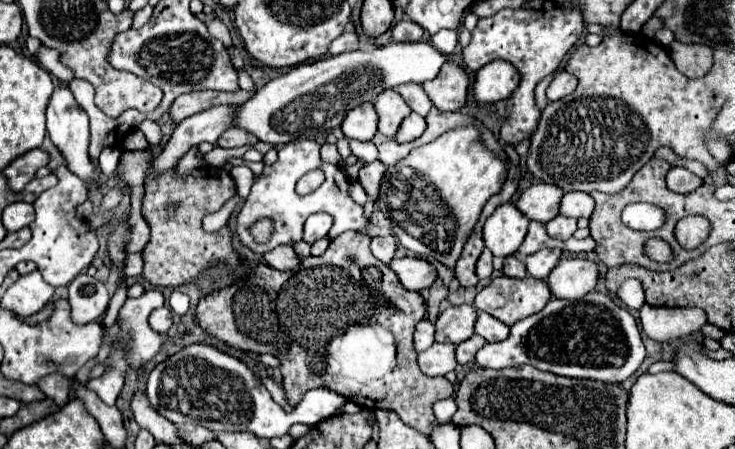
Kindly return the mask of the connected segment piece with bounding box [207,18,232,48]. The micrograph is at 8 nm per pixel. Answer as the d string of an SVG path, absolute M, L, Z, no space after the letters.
M215 18L207 24L207 27L211 36L221 40L223 44L225 44L226 48L232 46L232 39L229 30L220 19Z

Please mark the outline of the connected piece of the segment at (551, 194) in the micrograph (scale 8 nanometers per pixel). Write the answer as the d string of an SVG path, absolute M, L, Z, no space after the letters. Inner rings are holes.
M543 182L533 184L519 196L517 208L529 220L547 224L559 214L561 196L563 196L563 190L559 190L559 186L551 186Z

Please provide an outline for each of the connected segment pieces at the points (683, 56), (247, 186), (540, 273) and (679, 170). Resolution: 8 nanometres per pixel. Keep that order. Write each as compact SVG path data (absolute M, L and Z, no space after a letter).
M675 40L669 44L669 52L677 70L687 78L701 78L713 66L713 48L709 46L683 44Z
M235 166L235 168L231 170L231 176L233 176L235 184L237 184L237 194L239 194L241 198L247 198L247 196L249 196L249 190L251 190L251 186L253 186L253 182L255 182L253 172L251 172L247 166Z
M543 248L531 256L525 258L525 266L527 266L527 274L533 278L547 278L549 272L555 268L555 264L561 258L561 250L559 248Z
M673 166L667 176L665 176L667 186L671 188L671 192L679 192L679 194L687 194L693 192L695 188L701 186L701 178L695 176L693 172L689 172L683 166Z

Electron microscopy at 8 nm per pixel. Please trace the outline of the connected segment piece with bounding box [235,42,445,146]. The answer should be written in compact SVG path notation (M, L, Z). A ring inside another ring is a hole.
M391 42L373 50L343 52L339 56L319 58L309 64L299 64L287 74L267 82L237 110L237 128L253 132L259 140L275 146L311 138L323 140L327 132L343 122L349 110L363 102L375 102L377 94L385 88L415 82L423 84L433 80L445 62L445 54L427 42Z

